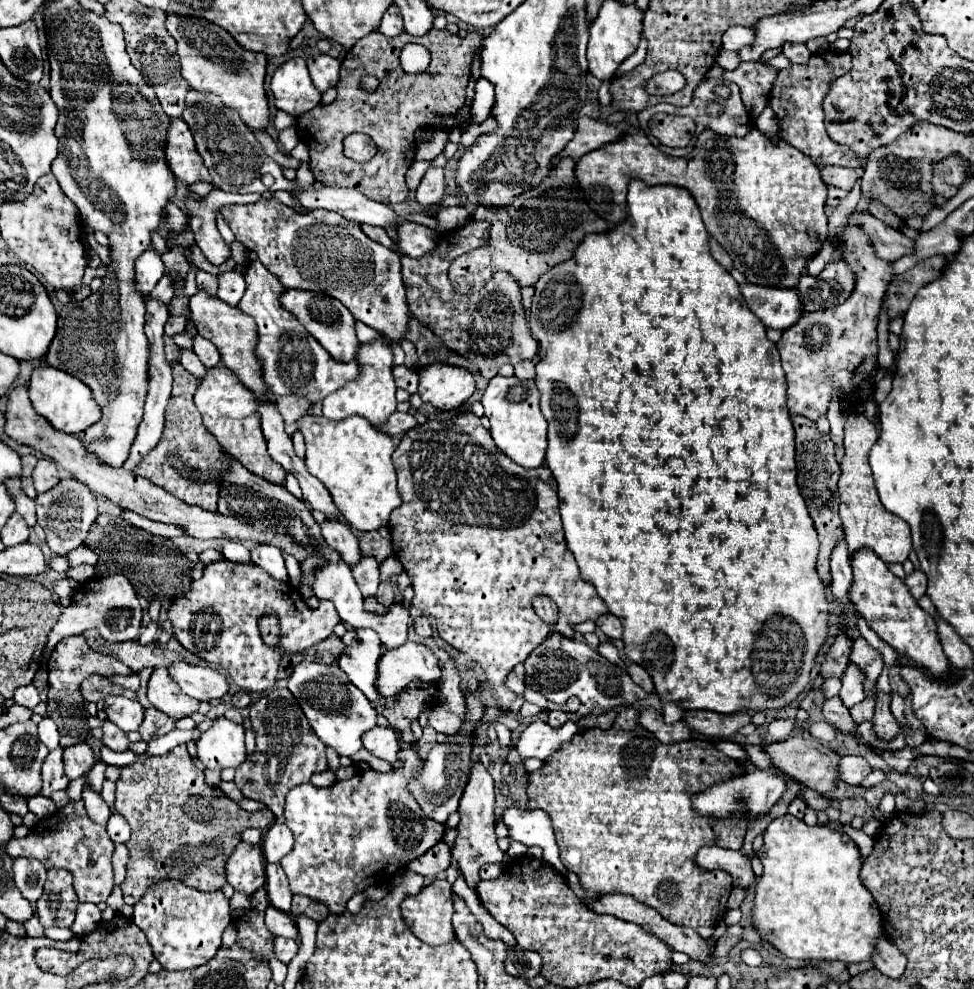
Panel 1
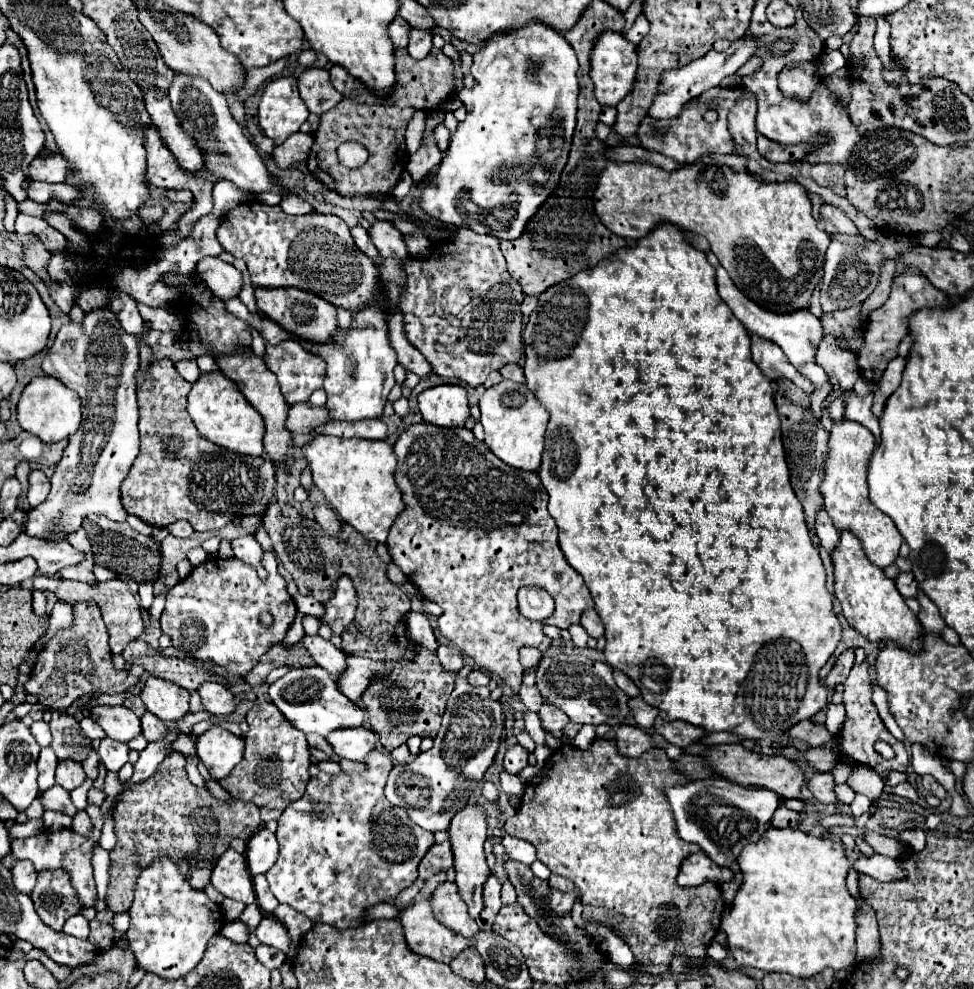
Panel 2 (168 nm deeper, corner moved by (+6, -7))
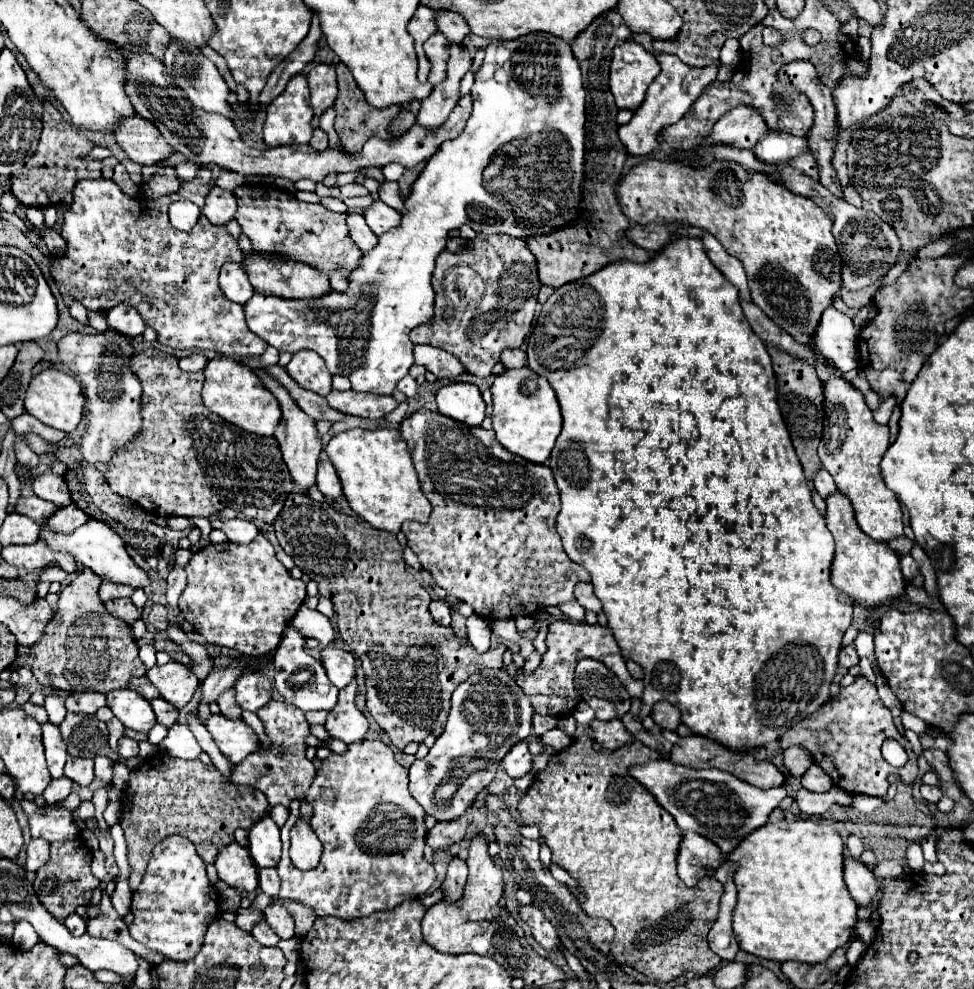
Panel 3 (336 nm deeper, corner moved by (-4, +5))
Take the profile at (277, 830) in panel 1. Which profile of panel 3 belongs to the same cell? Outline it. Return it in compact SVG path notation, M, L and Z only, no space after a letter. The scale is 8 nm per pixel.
M263 816L251 830L249 830L249 854L259 868L275 868L277 860L281 858L281 838L279 826L269 818Z

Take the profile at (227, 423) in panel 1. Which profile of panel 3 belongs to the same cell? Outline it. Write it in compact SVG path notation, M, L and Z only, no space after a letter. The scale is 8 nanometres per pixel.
M217 356L213 360L207 362L205 366L205 386L203 386L203 404L219 414L223 420L259 434L259 436L271 436L275 432L275 426L281 420L281 408L277 398L261 384L261 378L255 376L257 372L249 366L245 366L243 362L225 358L225 356Z

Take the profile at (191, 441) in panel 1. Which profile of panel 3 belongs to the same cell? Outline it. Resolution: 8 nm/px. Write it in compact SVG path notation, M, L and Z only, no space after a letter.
M147 348L143 350L141 354L133 356L131 358L131 364L133 368L133 374L137 378L141 378L141 386L143 386L143 392L141 392L141 418L143 418L143 424L141 424L141 432L137 434L137 440L133 440L133 444L127 444L125 448L121 448L121 452L117 452L105 472L105 480L109 484L109 488L119 494L119 496L125 496L129 500L133 500L137 506L141 506L147 514L151 516L209 516L211 512L215 510L223 510L227 506L231 506L233 510L237 512L243 512L247 518L257 518L259 522L265 522L265 524L273 524L273 520L277 518L277 514L281 512L287 496L293 492L293 480L291 480L291 474L283 462L283 456L281 456L281 450L279 450L279 444L273 436L257 436L257 434L249 434L225 420L221 420L217 414L209 412L205 406L203 406L203 400L201 400L201 388L203 388L203 372L183 372L179 370L177 366L177 358L175 356L169 356L157 348Z

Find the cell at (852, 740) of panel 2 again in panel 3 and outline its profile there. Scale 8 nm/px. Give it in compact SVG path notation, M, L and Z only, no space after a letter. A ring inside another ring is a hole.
M857 676L851 686L841 688L821 708L817 708L817 712L811 712L801 724L787 730L779 742L781 750L787 750L795 744L809 750L815 764L819 764L829 774L833 784L849 794L885 796L889 788L889 774L899 774L905 784L913 784L919 774L917 758L909 740L895 728L891 712L883 706L877 688L865 676ZM889 738L897 740L909 756L909 762L903 768L889 766L881 756L881 744Z

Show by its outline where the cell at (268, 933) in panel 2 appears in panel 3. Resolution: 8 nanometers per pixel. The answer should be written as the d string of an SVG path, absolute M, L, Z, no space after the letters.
M269 904L265 910L263 910L263 916L265 916L265 920L267 920L267 924L271 926L271 930L279 936L279 938L283 938L283 940L287 940L287 938L293 938L293 918L291 918L291 914L289 914L289 910L287 908L283 908L281 904Z

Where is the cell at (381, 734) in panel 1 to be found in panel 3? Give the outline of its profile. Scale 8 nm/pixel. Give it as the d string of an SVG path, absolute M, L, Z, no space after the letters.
M353 680L347 688L339 692L337 708L329 712L325 722L325 730L329 732L329 736L339 738L347 744L363 740L365 734L369 732L367 718L355 706L355 694L357 694L357 681Z

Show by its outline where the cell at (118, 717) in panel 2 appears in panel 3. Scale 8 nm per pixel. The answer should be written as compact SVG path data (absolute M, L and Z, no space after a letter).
M131 688L109 692L107 706L131 730L149 732L157 724L151 704Z

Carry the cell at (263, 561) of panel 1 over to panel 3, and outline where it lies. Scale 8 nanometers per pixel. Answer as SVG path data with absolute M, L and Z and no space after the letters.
M213 512L213 516L209 516L209 522L211 522L211 528L223 530L229 542L235 542L235 544L249 544L253 536L259 534L257 526L245 518L223 518L219 512Z

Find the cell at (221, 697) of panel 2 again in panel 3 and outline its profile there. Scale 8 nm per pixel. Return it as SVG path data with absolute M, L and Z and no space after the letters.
M251 672L251 674L243 674L233 688L235 688L237 704L243 710L257 712L265 704L269 704L271 692L273 692L273 682L267 676L263 676L261 672Z

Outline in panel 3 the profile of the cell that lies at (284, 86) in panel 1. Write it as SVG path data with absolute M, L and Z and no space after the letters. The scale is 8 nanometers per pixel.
M297 74L285 88L281 96L277 96L269 106L267 106L267 118L263 124L263 142L269 148L277 146L291 146L291 144L307 144L311 140L313 128L313 108L309 106L309 86L305 76Z

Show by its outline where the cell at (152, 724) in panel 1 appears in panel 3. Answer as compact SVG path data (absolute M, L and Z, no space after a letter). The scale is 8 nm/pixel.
M155 698L155 700L151 700L151 706L153 706L153 712L155 712L159 724L171 728L171 726L179 720L179 712L177 712L177 708L171 706L167 700L163 700L163 698Z

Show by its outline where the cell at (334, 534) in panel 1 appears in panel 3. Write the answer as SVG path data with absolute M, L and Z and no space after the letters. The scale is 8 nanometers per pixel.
M319 460L317 484L319 484L319 490L325 494L325 498L329 498L329 500L335 500L335 498L339 498L343 494L339 476L337 476L331 460Z

